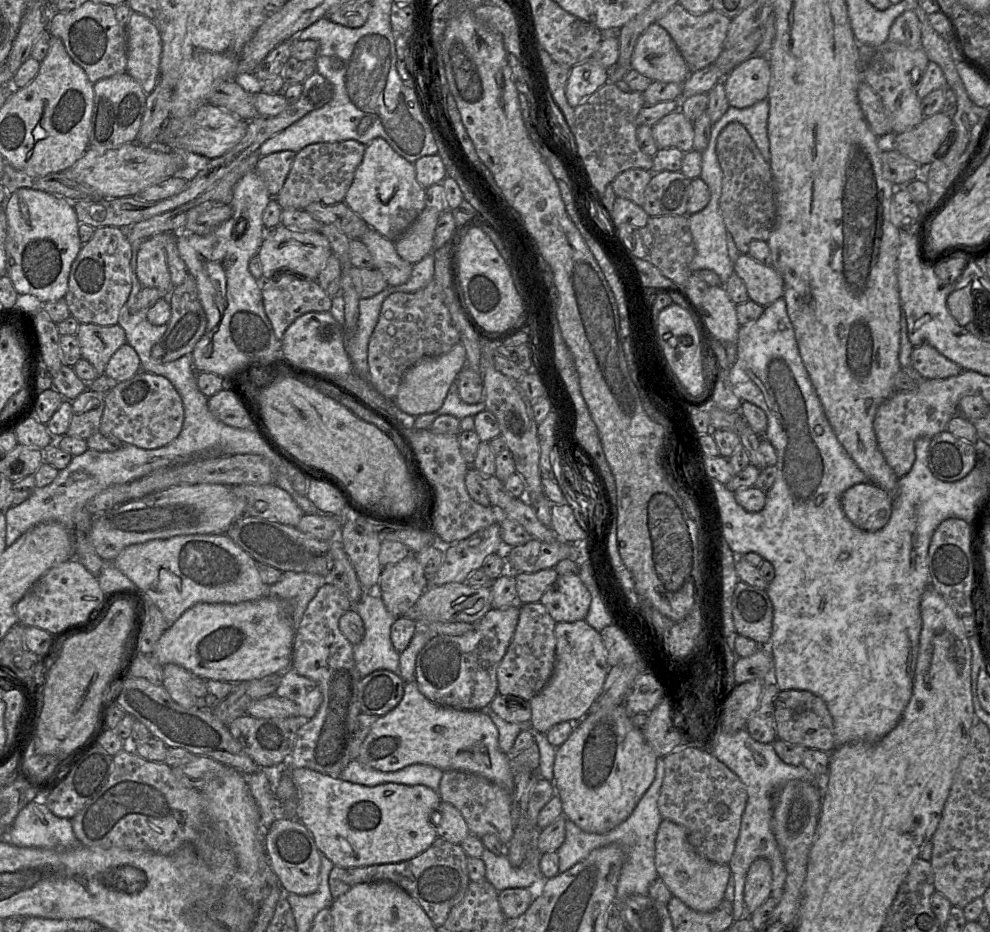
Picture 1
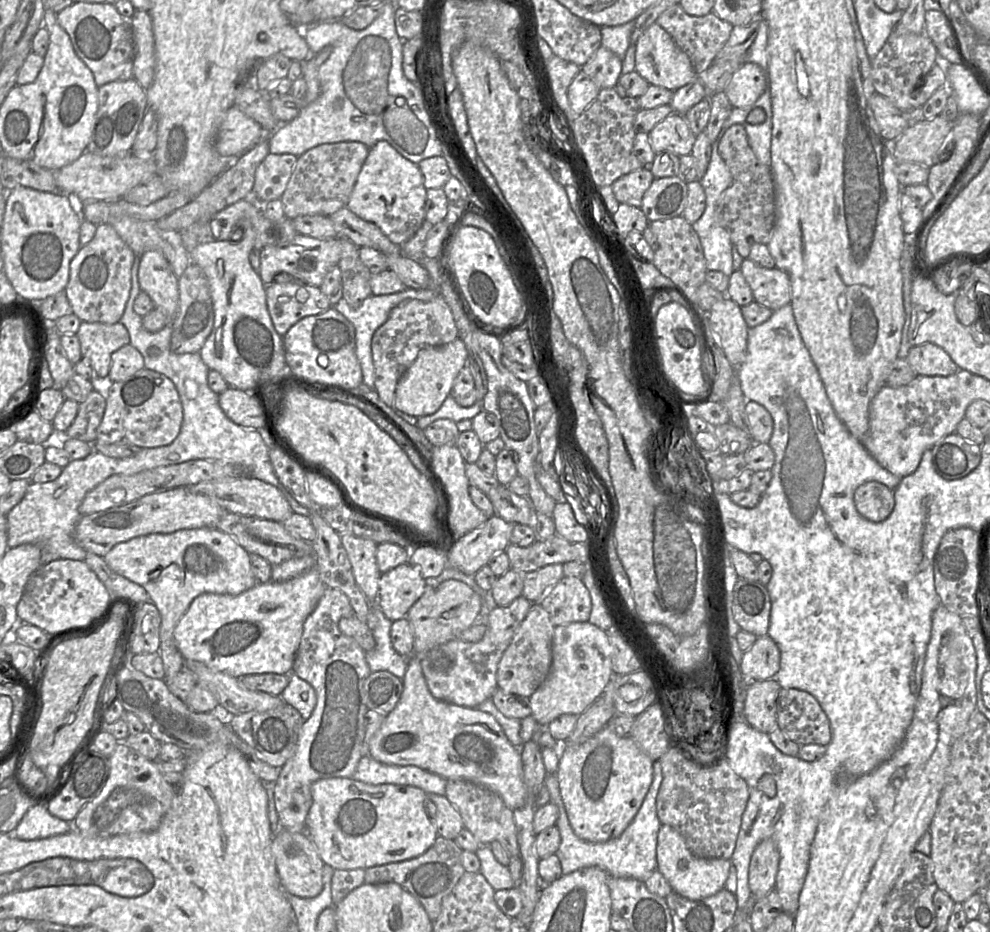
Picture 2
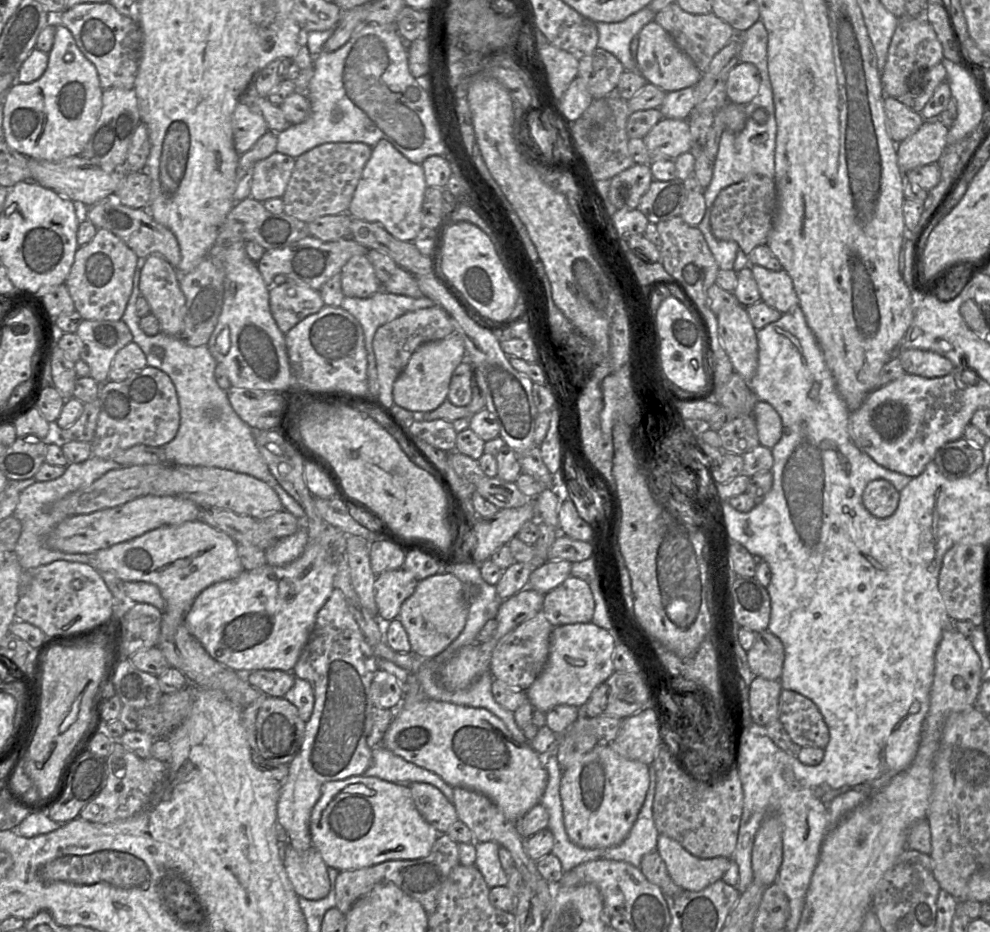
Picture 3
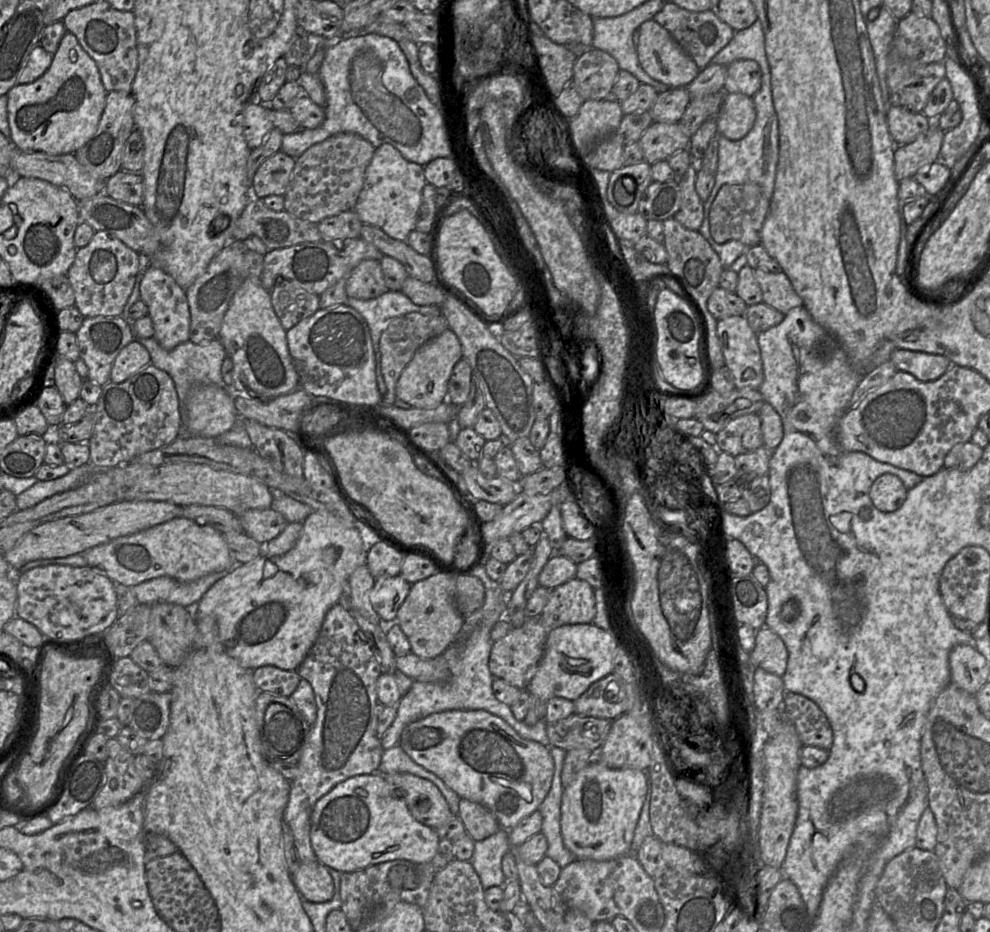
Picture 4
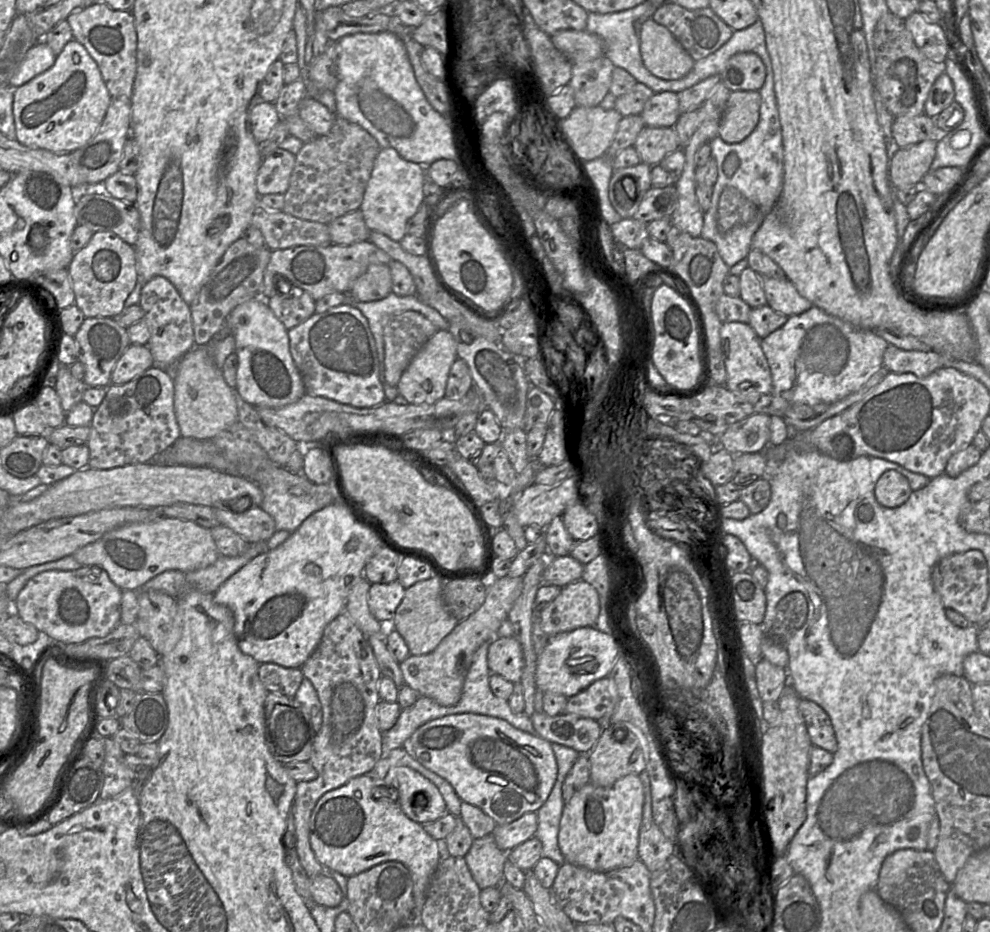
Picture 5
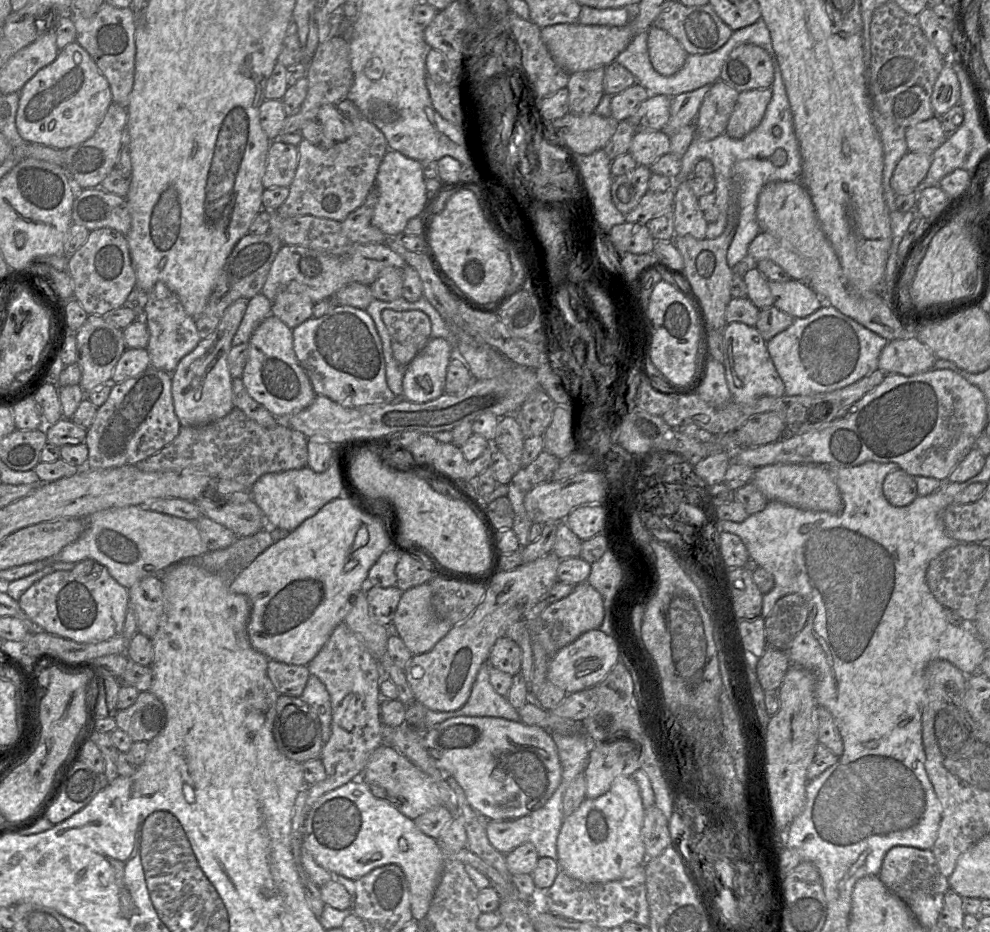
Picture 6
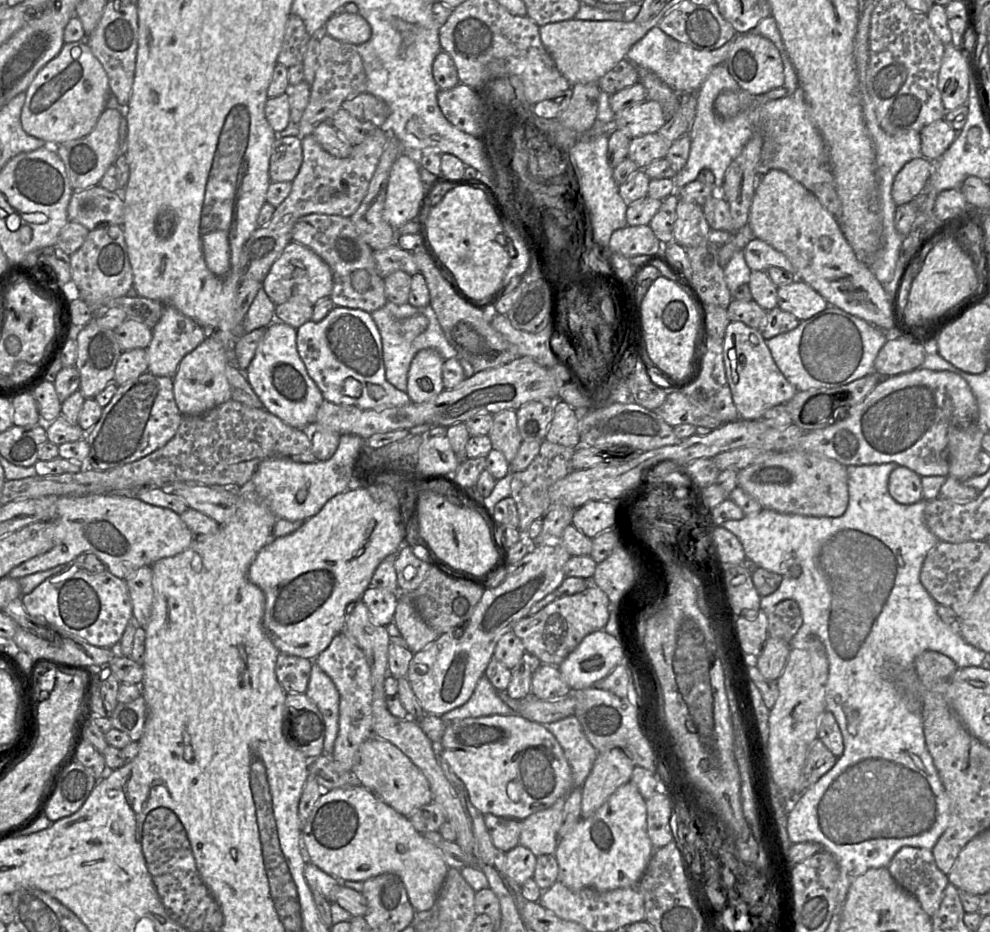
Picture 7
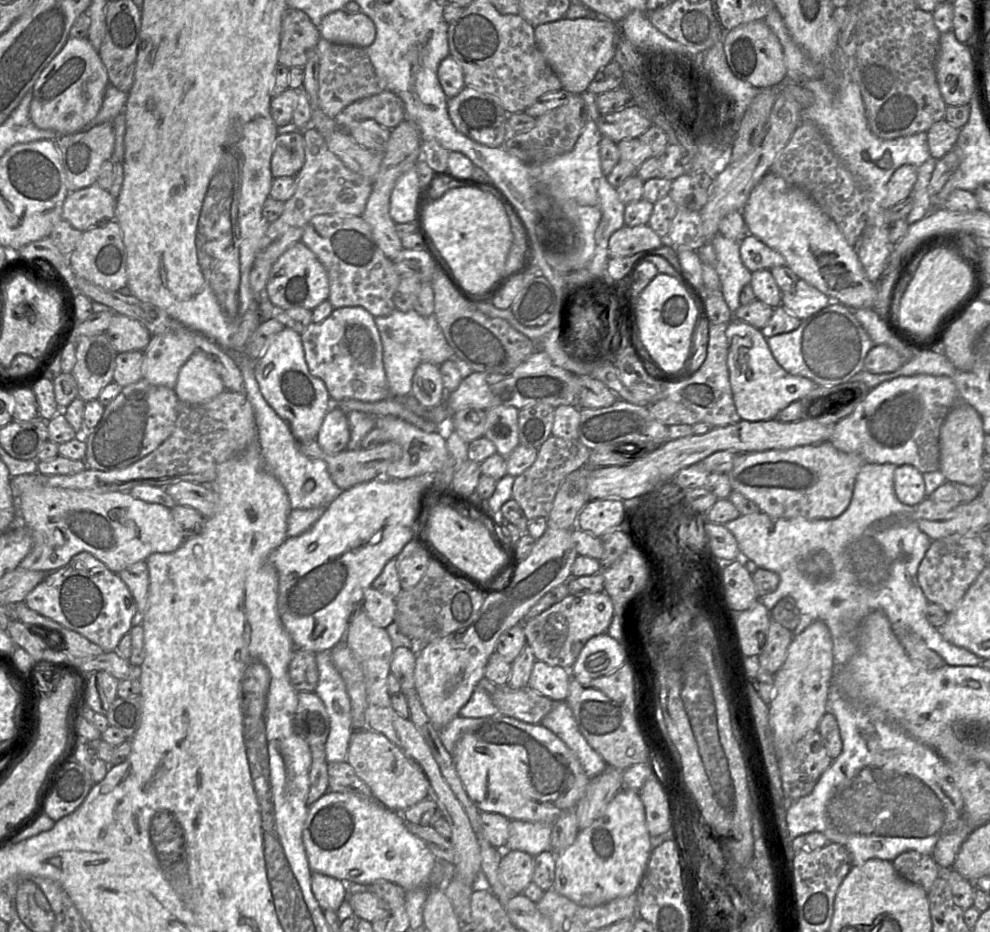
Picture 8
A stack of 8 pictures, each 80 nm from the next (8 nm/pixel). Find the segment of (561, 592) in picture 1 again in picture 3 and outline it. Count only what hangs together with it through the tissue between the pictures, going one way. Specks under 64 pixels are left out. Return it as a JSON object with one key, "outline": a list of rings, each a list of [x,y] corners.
{"outline":[[[569,576],[544,595],[543,613],[553,627],[592,620],[595,602],[589,583]]]}

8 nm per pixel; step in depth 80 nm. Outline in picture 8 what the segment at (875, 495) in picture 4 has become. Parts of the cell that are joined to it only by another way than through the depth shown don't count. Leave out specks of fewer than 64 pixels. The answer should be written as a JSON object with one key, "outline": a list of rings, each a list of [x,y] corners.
{"outline":[[[904,464],[894,472],[894,491],[907,505],[918,505],[926,498],[923,474],[914,466]]]}

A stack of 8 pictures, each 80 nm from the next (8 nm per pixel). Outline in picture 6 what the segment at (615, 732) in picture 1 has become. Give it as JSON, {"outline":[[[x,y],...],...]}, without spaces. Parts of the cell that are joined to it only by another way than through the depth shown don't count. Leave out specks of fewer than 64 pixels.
{"outline":[[[630,776],[617,777],[610,789],[597,798],[585,798],[579,807],[562,822],[557,838],[557,862],[560,870],[586,883],[630,878],[633,870],[644,865],[646,861],[645,847],[641,837],[644,811],[638,785]]]}

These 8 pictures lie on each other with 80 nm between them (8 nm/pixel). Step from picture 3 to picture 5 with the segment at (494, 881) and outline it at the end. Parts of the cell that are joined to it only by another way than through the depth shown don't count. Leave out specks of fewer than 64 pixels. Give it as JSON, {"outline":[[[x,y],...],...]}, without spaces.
{"outline":[[[492,834],[473,839],[472,846],[464,857],[471,875],[483,890],[499,887],[504,882],[504,864],[508,852],[500,850]]]}

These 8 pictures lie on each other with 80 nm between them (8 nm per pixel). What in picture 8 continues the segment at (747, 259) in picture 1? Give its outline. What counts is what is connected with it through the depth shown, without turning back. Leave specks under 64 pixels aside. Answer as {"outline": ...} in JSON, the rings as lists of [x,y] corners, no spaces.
{"outline":[[[802,279],[790,290],[782,291],[781,305],[801,321],[809,318],[833,302],[827,295]]]}

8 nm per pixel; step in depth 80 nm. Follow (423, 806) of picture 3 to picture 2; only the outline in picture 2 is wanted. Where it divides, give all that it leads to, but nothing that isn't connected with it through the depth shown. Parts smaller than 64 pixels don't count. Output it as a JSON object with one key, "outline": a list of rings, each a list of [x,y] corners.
{"outline":[[[427,794],[425,809],[442,838],[454,840],[464,828],[460,813],[445,796]]]}

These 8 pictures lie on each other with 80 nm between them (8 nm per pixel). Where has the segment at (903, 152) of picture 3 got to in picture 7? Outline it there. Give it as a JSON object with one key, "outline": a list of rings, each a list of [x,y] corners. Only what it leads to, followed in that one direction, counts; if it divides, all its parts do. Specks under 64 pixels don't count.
{"outline":[[[914,158],[897,172],[892,183],[891,195],[896,205],[905,204],[916,197],[931,174],[932,162],[925,158]]]}

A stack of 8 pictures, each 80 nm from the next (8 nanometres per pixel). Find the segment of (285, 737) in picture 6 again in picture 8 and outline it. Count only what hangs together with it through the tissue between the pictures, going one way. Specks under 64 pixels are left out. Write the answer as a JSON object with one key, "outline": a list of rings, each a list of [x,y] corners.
{"outline":[[[298,692],[293,730],[312,747],[323,747],[330,732],[330,719],[323,701],[315,692]]]}

